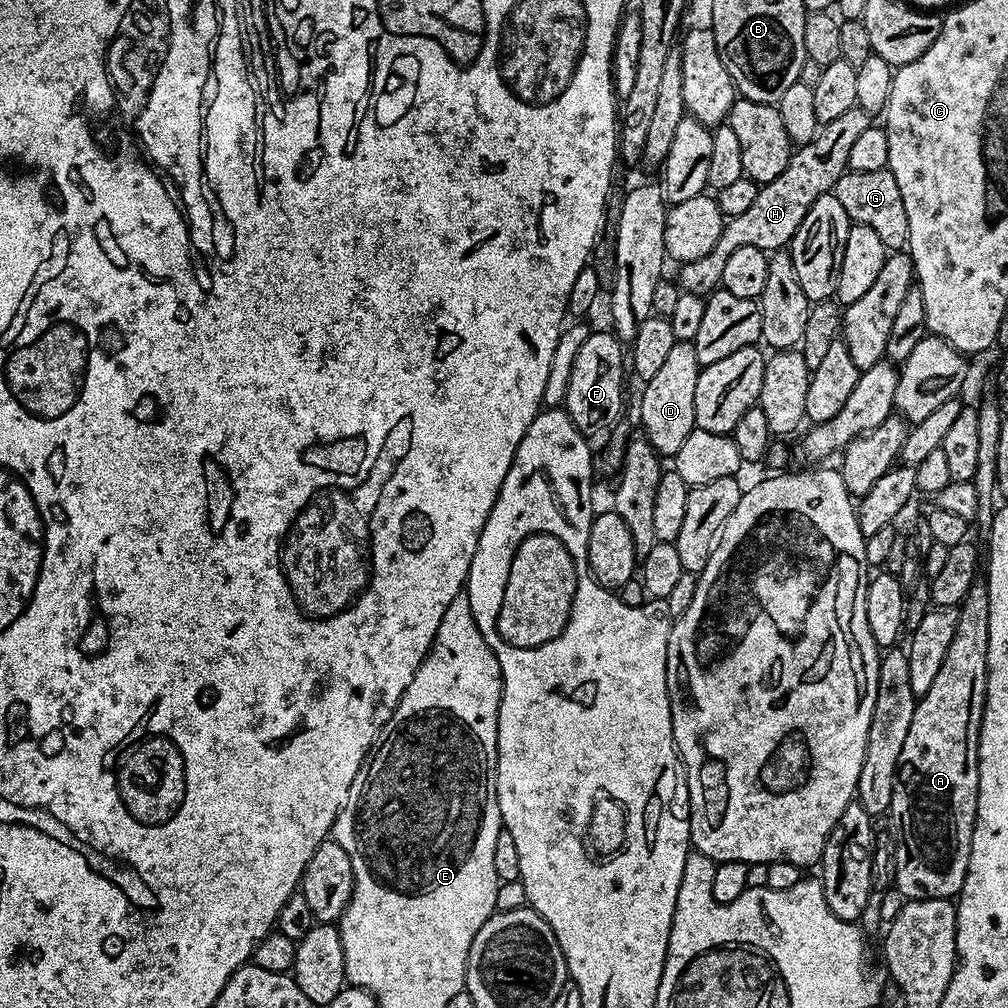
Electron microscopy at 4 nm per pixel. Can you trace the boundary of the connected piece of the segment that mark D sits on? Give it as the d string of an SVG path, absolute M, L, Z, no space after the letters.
M677 340L658 374L654 374L654 378L643 385L644 393L640 396L640 424L644 427L642 436L661 458L675 458L682 442L686 442L686 438L696 427L694 389L698 387L701 367L695 343L691 340Z

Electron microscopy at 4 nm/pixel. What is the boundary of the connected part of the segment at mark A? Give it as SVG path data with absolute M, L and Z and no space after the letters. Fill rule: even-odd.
M977 582L970 586L966 598L958 605L958 627L954 630L954 638L950 638L950 650L946 650L946 658L942 658L942 666L938 666L938 675L926 690L924 696L919 697L914 710L914 719L910 722L910 730L906 734L906 743L902 746L902 754L898 754L896 767L896 781L892 795L890 816L900 823L900 836L894 840L894 855L896 857L895 888L908 900L952 900L959 897L966 870L970 862L970 846L976 825L976 807L978 806L978 746L980 745L980 723L984 717L984 695L988 692L988 647L990 646L990 598L988 597L987 583Z

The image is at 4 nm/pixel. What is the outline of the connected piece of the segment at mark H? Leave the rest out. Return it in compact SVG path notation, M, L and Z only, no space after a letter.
M855 107L846 110L842 118L834 118L834 122L823 125L814 139L808 144L799 145L788 160L786 170L778 174L766 185L763 185L754 198L750 210L731 217L725 223L722 234L710 250L710 254L702 254L702 258L694 258L679 270L678 283L683 291L707 297L721 287L722 270L734 250L742 250L742 246L754 246L769 254L791 245L798 226L802 226L802 218L818 202L820 196L829 195L835 189L838 178L849 171L850 150L854 142L868 128L873 127L874 120L869 112Z

